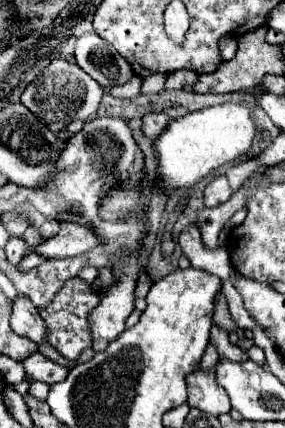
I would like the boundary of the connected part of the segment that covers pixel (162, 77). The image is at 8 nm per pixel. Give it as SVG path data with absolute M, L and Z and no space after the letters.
M150 74L142 80L142 94L158 94L160 90L164 90L164 82L166 82L166 74Z

